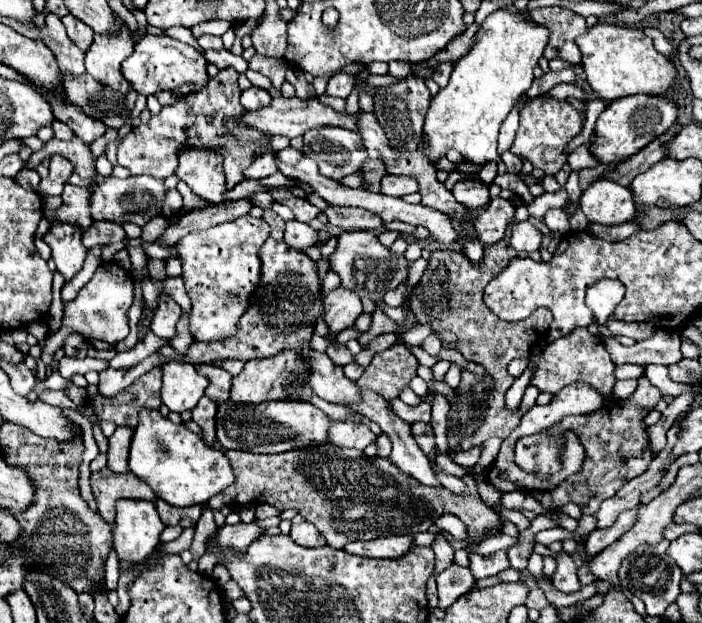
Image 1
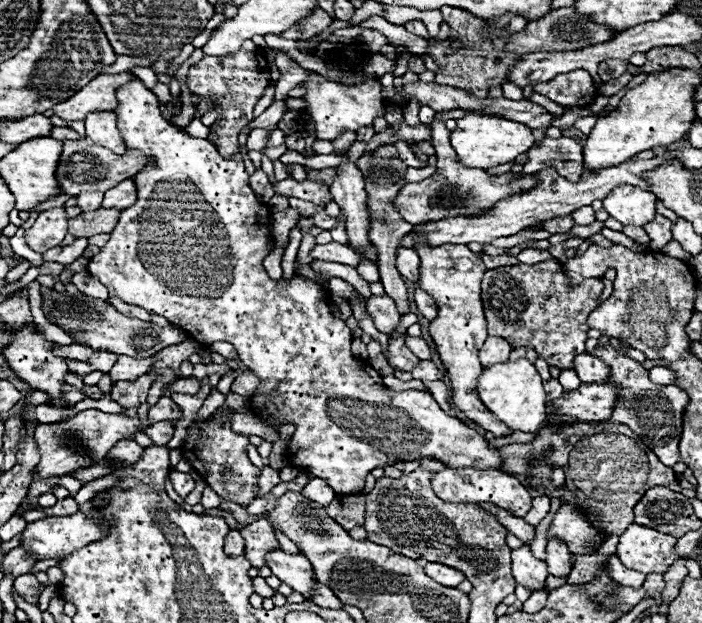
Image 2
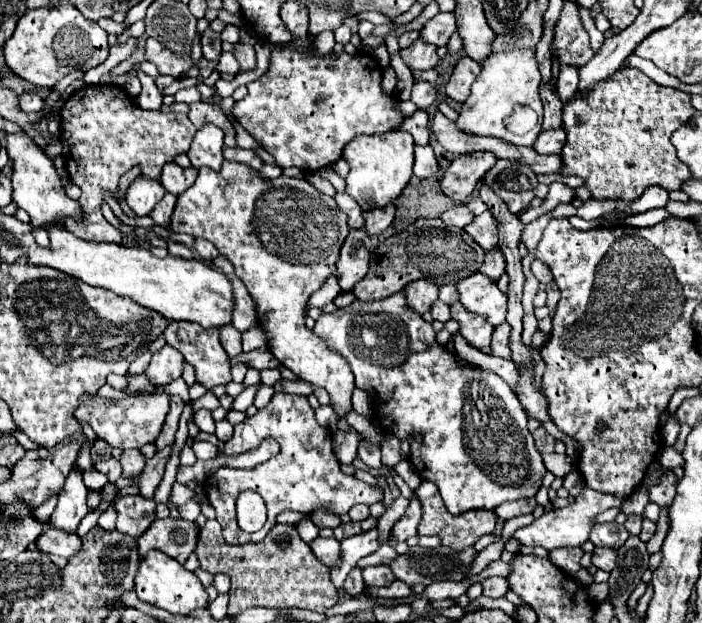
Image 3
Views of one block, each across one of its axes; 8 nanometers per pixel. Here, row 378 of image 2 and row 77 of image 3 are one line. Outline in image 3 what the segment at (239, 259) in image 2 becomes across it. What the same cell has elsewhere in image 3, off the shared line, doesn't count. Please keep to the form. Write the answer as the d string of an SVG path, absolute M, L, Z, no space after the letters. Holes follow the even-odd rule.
M286 2L280 8L280 16L286 28L296 36L294 42L278 46L272 52L268 72L258 80L250 82L244 100L234 104L234 118L268 154L272 154L276 166L280 168L296 166L304 172L316 172L320 168L334 164L342 156L346 140L352 140L358 134L382 134L400 128L406 116L396 108L398 98L392 98L382 90L382 70L370 54L350 56L342 52L340 56L324 56L324 58L308 56L304 48L310 36L306 6L298 2Z

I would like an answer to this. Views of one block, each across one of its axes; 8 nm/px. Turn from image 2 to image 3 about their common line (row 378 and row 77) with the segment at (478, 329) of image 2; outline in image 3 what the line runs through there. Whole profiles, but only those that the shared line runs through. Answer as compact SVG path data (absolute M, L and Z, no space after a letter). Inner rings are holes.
M468 56L460 58L460 62L456 64L448 84L446 84L446 94L448 98L456 100L456 102L464 102L470 96L470 86L472 82L478 78L480 74L480 64Z

